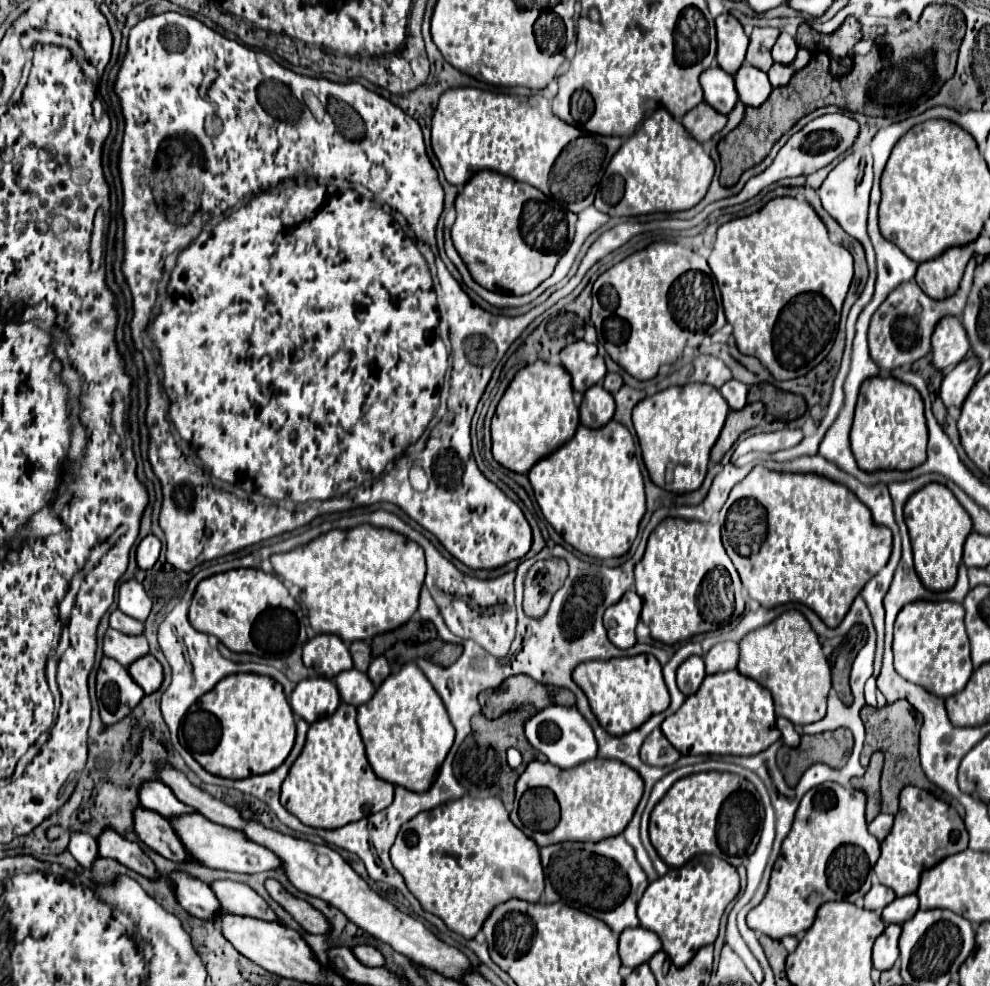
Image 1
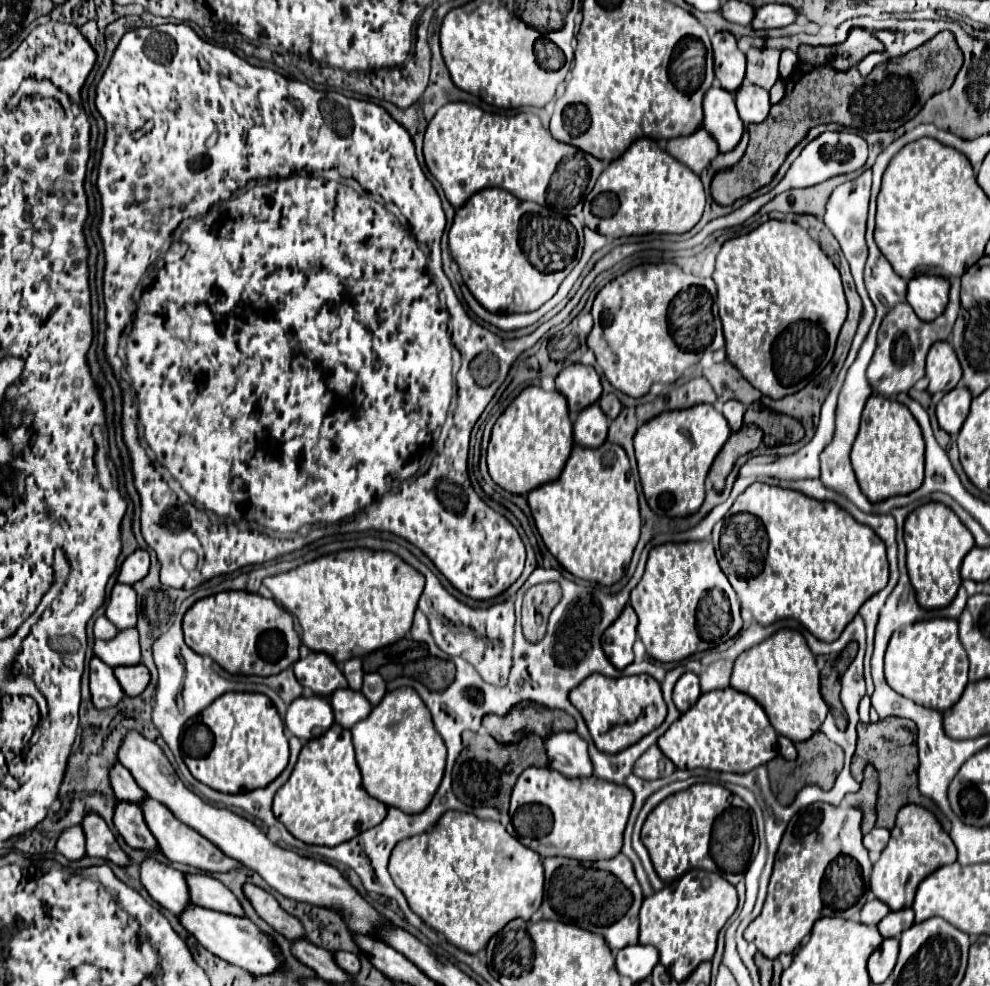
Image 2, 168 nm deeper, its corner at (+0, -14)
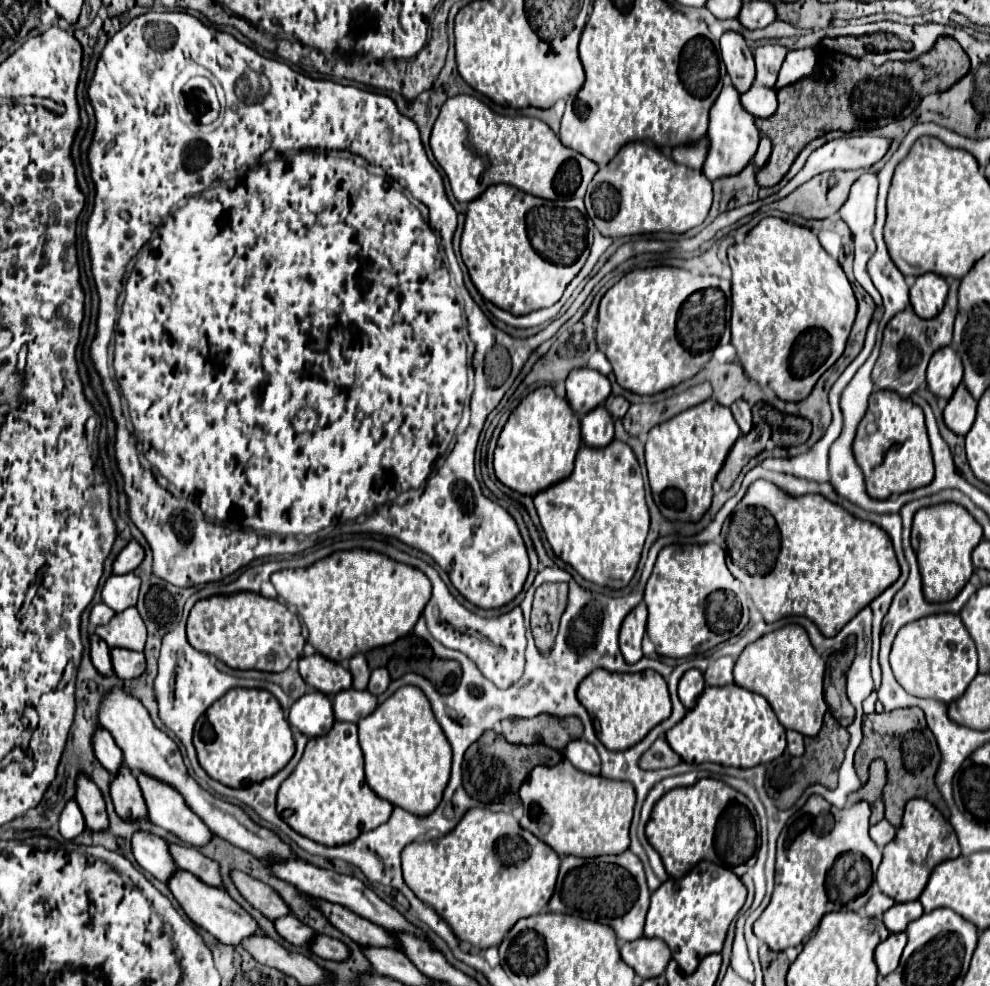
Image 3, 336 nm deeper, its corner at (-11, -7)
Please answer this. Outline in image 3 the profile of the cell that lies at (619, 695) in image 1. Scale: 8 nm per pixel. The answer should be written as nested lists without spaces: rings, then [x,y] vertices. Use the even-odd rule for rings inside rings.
[[[599,668],[579,684],[577,698],[591,714],[597,738],[609,750],[627,750],[635,746],[657,724],[671,716],[671,698],[667,682],[655,670],[645,670],[637,674],[617,674]]]

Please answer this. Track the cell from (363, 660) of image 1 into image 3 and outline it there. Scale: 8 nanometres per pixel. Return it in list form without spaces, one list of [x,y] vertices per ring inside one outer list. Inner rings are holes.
[[[357,654],[357,656],[351,658],[349,670],[353,674],[353,686],[357,690],[367,690],[367,684],[369,684],[369,678],[371,678],[371,670],[369,670],[367,660],[365,660],[363,654]]]

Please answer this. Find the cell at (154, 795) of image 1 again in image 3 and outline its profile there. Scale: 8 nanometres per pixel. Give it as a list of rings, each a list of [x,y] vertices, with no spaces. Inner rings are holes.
[[[101,728],[101,730],[95,734],[93,748],[95,748],[95,756],[97,756],[97,760],[103,764],[103,768],[107,768],[107,772],[111,772],[113,776],[117,776],[119,768],[125,766],[125,760],[123,760],[123,752],[121,752],[121,748],[115,744],[113,736],[111,736],[107,730]]]

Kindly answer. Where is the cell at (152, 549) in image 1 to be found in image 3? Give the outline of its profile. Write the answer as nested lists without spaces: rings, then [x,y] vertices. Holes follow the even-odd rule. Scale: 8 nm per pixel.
[[[131,540],[115,558],[113,562],[113,572],[115,574],[129,574],[133,572],[145,558],[145,550],[137,540]]]

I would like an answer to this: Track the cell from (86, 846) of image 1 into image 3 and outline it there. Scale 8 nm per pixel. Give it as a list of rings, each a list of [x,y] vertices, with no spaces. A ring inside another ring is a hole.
[[[75,800],[67,802],[67,806],[61,814],[61,820],[59,820],[59,830],[65,840],[73,840],[85,830],[85,818],[83,818],[79,804]]]

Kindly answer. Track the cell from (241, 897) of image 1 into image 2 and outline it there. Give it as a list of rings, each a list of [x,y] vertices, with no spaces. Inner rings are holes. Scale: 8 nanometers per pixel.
[[[186,873],[184,877],[188,877],[188,895],[192,903],[220,911],[220,913],[244,917],[244,911],[238,899],[218,879],[214,879],[208,873]]]

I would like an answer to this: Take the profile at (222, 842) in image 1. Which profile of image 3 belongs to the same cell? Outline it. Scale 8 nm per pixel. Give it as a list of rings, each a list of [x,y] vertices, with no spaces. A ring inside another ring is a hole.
[[[139,776],[139,786],[147,802],[149,820],[175,834],[183,844],[201,848],[213,840],[213,832],[195,816],[185,800],[169,786],[149,776]]]

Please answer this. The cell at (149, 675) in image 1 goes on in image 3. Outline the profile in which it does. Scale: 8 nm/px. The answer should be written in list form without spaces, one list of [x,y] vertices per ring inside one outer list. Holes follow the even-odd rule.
[[[113,648],[111,650],[111,662],[113,662],[115,674],[121,680],[139,678],[147,668],[143,652],[133,652],[133,650],[125,650],[125,648]]]

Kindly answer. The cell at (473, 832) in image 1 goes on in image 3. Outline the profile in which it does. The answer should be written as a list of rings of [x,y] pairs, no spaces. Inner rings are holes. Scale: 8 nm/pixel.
[[[471,808],[449,834],[405,846],[401,864],[405,884],[415,896],[435,908],[459,940],[485,950],[499,946],[519,918],[537,914],[547,906],[557,882],[559,856],[523,830],[511,814]]]

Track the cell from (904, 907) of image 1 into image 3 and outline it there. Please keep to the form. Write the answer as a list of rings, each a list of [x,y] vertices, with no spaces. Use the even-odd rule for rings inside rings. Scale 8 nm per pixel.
[[[919,900],[903,902],[903,904],[895,904],[893,908],[889,908],[889,912],[883,916],[883,922],[889,928],[889,932],[903,932],[907,924],[917,920],[921,914],[923,914],[923,906]]]

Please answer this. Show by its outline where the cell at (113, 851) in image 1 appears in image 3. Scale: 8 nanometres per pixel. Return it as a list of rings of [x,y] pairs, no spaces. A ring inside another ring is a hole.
[[[79,776],[75,800],[77,800],[77,804],[85,816],[85,824],[91,832],[105,832],[109,828],[103,794],[91,780],[87,780],[87,776]]]

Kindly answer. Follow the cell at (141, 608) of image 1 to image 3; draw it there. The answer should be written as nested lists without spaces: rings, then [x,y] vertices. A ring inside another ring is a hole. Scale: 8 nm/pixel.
[[[135,574],[111,576],[101,590],[103,602],[109,608],[113,608],[115,612],[123,612],[127,608],[133,608],[133,606],[137,606],[139,586],[141,586],[141,580]]]

